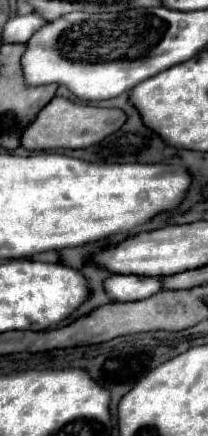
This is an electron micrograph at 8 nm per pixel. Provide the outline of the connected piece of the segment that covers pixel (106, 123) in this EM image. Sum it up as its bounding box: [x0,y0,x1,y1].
[22,96,128,150]

